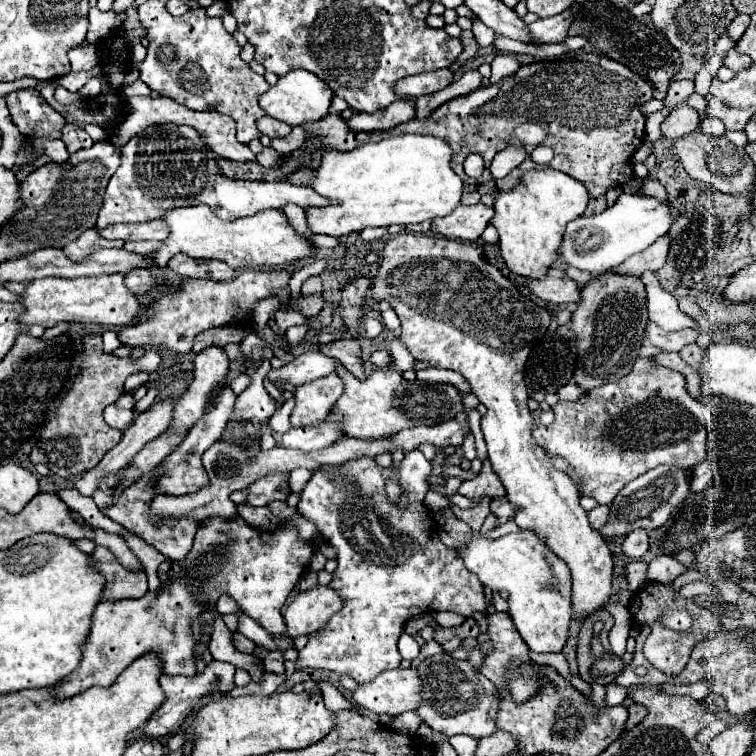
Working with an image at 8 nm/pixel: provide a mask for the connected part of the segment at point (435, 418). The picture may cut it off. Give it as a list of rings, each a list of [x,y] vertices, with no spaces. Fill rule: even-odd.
[[[337,365],[337,373],[345,383],[345,393],[333,407],[335,413],[343,415],[343,429],[349,437],[357,439],[379,439],[395,435],[415,425],[435,425],[453,419],[463,411],[459,391],[449,383],[423,383],[405,381],[395,369],[379,369],[365,381],[355,379],[345,367]]]

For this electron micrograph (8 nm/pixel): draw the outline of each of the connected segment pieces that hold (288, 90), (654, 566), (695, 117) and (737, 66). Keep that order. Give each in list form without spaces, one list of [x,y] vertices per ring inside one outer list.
[[[291,71],[287,77],[281,77],[277,85],[273,85],[267,93],[259,97],[259,107],[269,115],[289,125],[305,125],[319,121],[329,115],[329,107],[333,101],[333,91],[313,73],[309,71]]]
[[[657,557],[649,563],[649,569],[647,569],[647,575],[649,580],[659,579],[663,583],[673,583],[679,575],[683,575],[687,569],[673,557]]]
[[[683,105],[667,115],[667,119],[661,123],[661,133],[667,139],[679,139],[683,135],[693,133],[699,125],[701,125],[699,113],[689,105]]]
[[[731,47],[731,49],[725,53],[725,57],[723,57],[723,65],[729,67],[729,69],[733,69],[733,71],[747,69],[747,67],[751,67],[751,63],[753,63],[751,57],[739,53],[735,47]]]

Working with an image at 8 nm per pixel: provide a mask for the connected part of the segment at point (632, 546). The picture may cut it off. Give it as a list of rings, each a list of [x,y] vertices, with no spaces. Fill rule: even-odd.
[[[635,529],[635,531],[631,531],[629,535],[627,535],[627,539],[625,539],[625,543],[623,543],[623,553],[629,557],[629,559],[633,559],[633,561],[637,561],[637,559],[641,559],[643,555],[645,555],[645,551],[647,551],[647,531],[645,529]]]

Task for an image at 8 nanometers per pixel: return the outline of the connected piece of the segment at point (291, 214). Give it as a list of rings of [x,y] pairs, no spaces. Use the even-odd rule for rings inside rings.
[[[285,205],[283,211],[285,211],[287,217],[291,219],[291,225],[299,229],[299,233],[311,235],[311,231],[309,231],[309,227],[307,227],[307,221],[305,221],[305,211],[303,211],[299,205]]]

